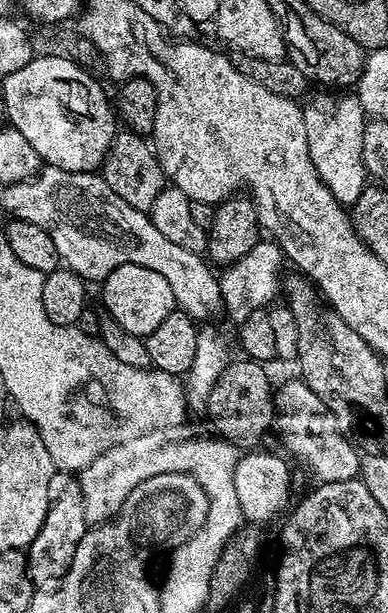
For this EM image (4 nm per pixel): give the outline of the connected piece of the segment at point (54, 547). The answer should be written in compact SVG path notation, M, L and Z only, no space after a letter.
M56 472L49 480L49 500L41 532L37 532L25 551L28 575L36 588L51 588L62 582L67 574L69 559L75 554L77 544L83 538L83 531L88 526L79 479L73 474Z

